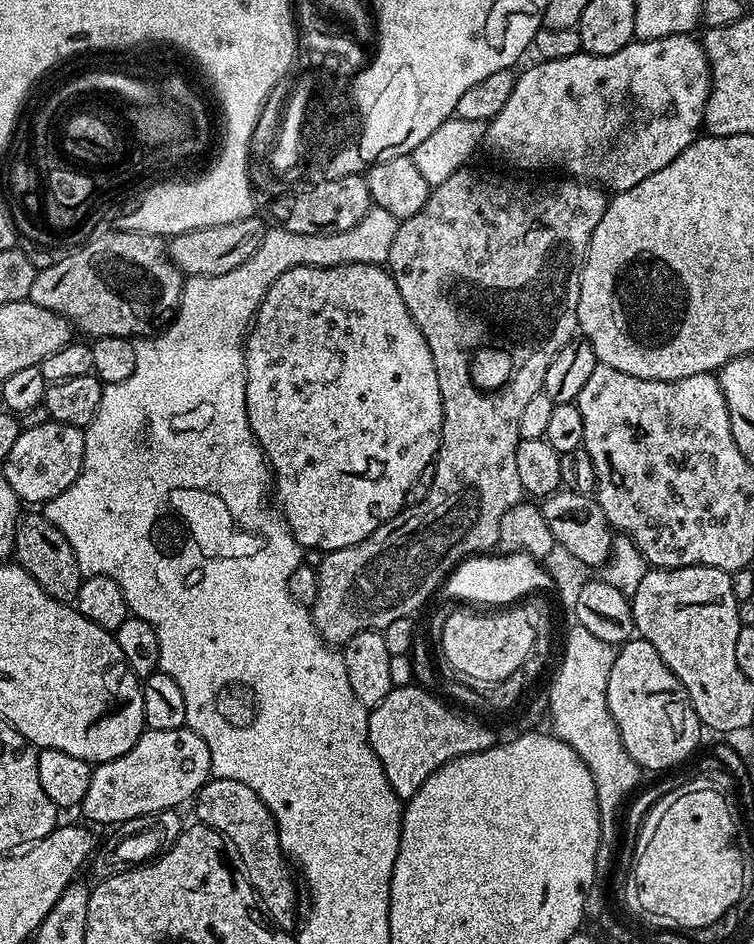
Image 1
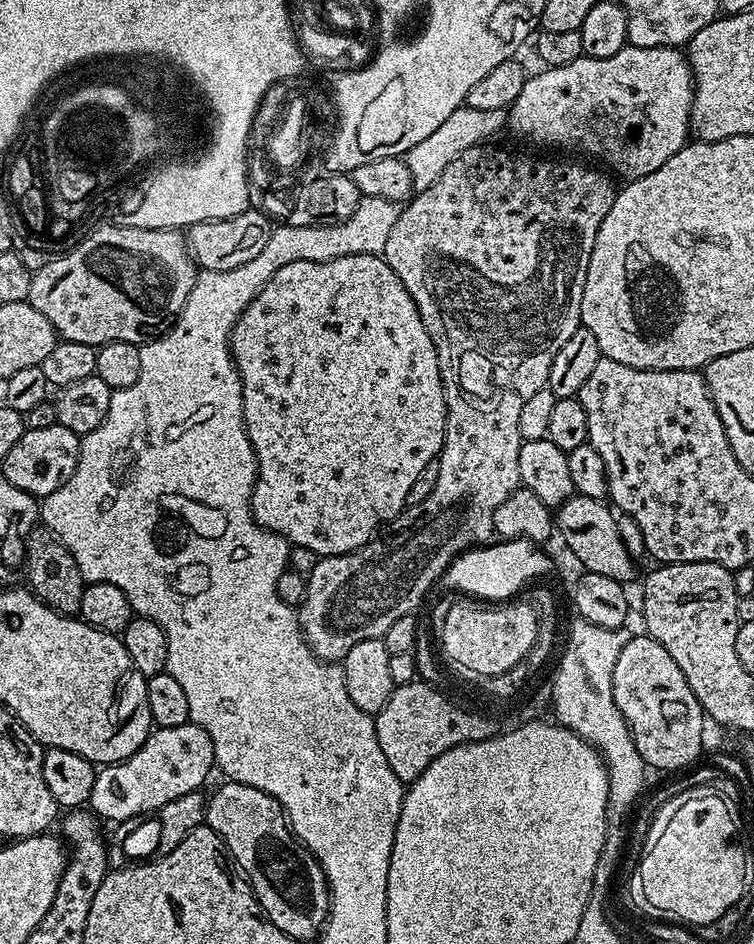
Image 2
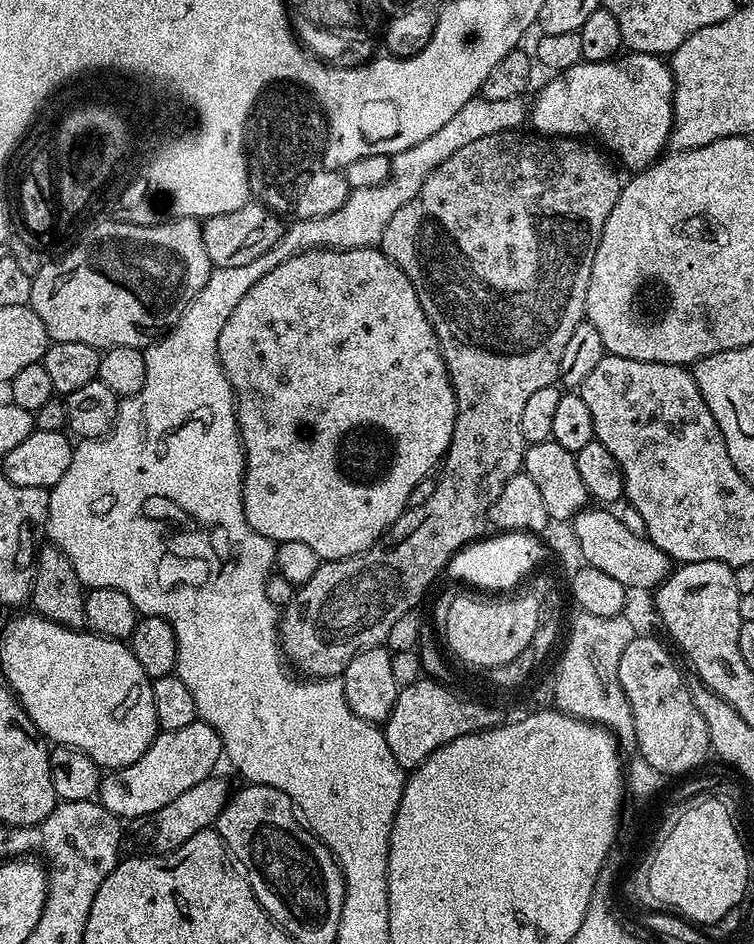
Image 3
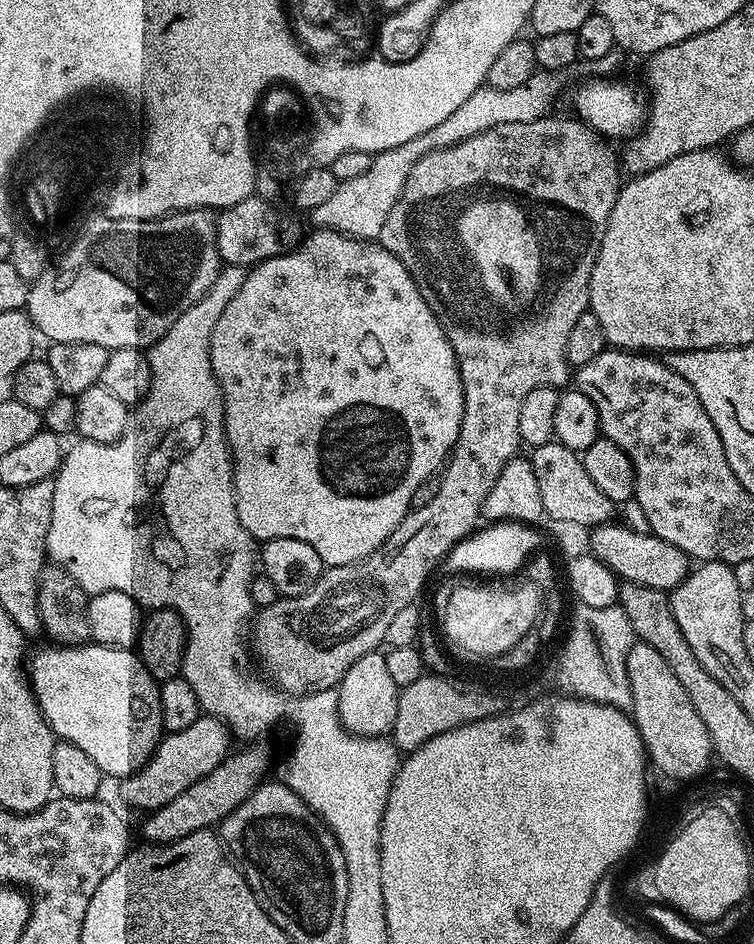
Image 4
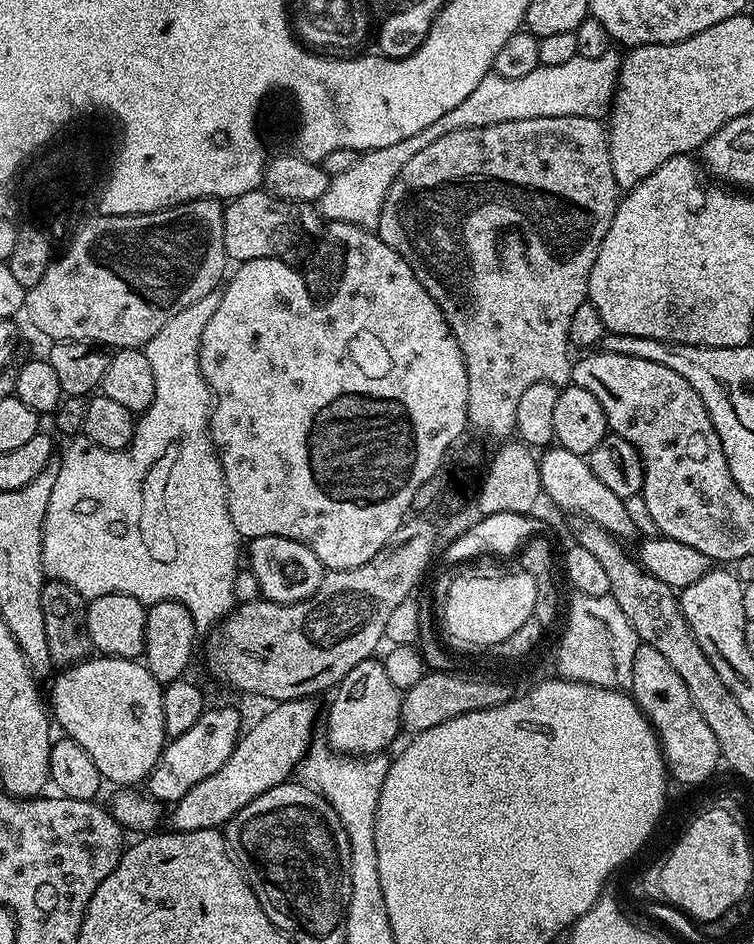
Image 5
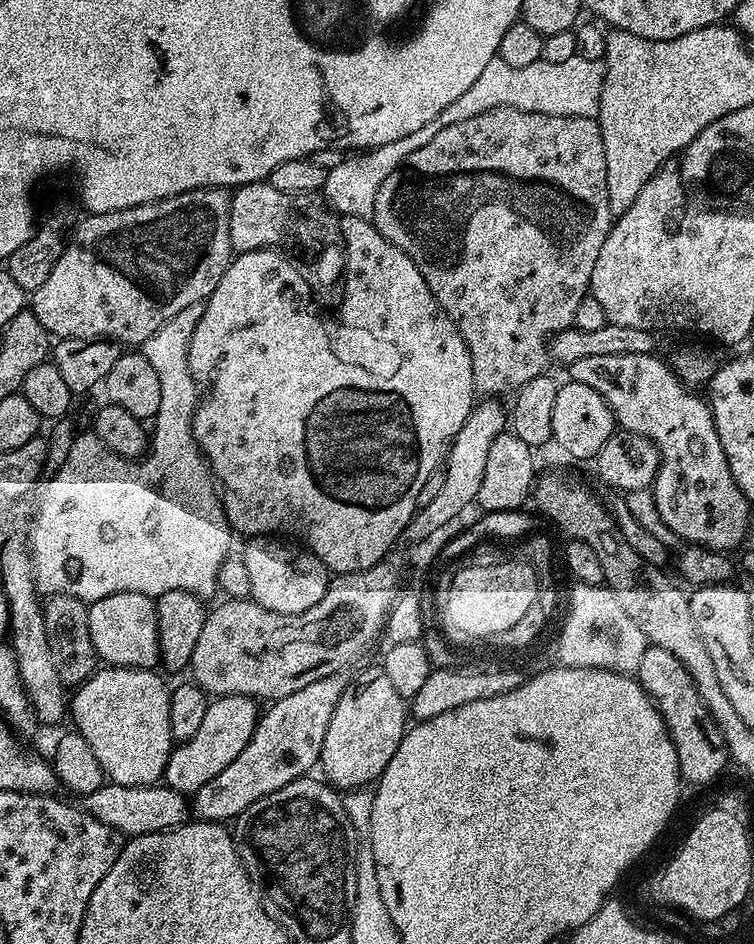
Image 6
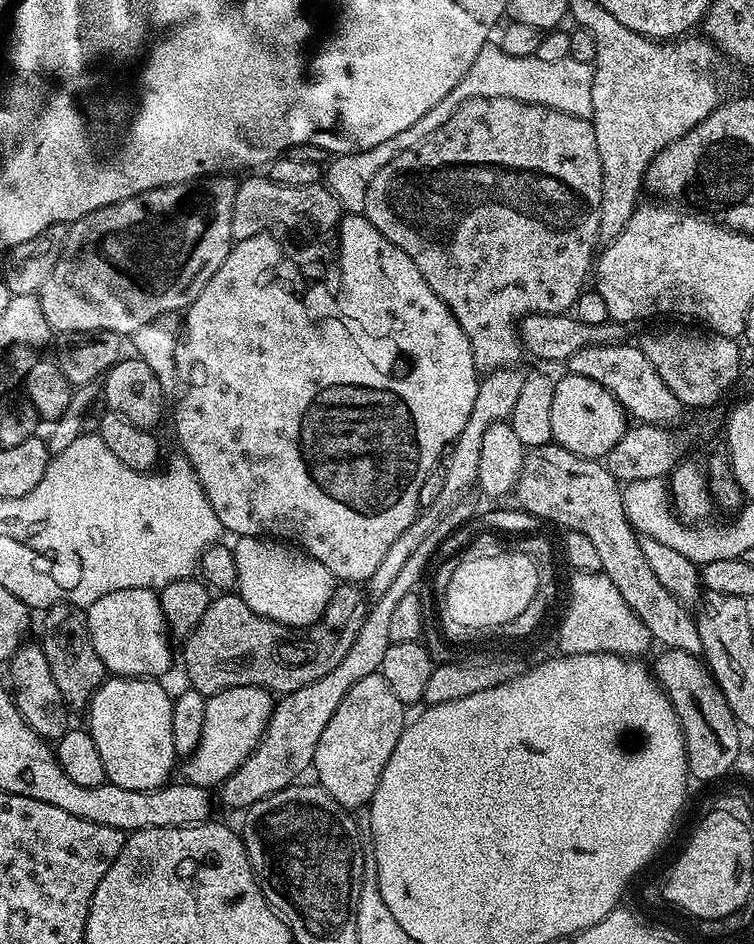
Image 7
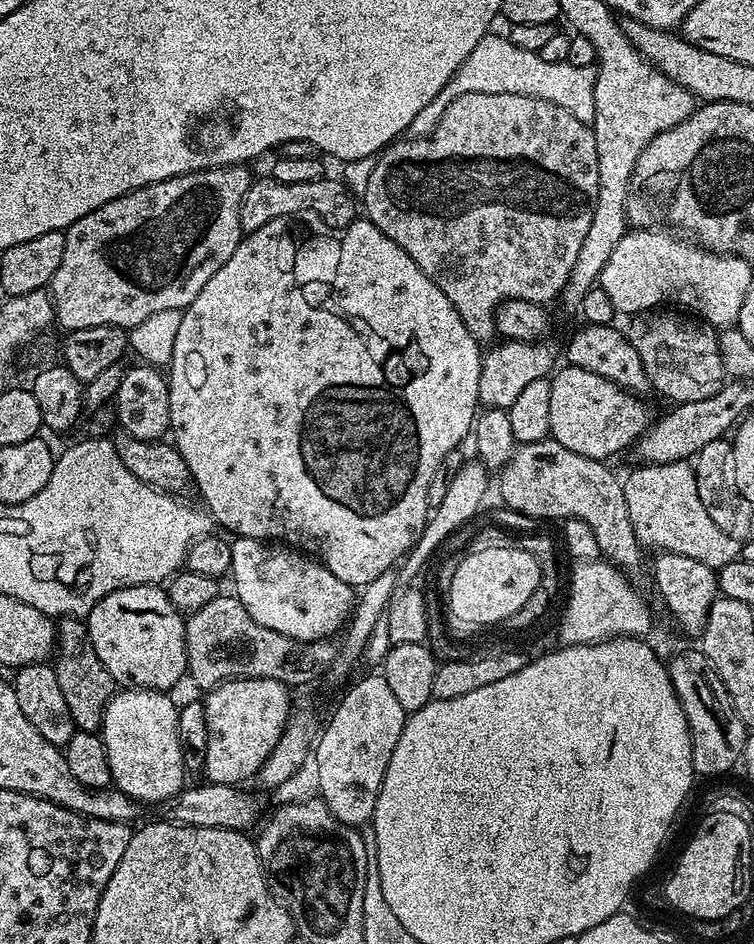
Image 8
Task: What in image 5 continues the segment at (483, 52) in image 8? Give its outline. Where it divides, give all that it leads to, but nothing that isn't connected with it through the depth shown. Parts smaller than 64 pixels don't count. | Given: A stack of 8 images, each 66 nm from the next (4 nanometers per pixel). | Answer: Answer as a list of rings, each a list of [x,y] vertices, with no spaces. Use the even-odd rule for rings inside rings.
[[[610,50],[602,54],[602,58],[582,58],[576,55],[570,58],[570,62],[562,62],[562,66],[546,66],[541,63],[523,78],[486,75],[464,101],[454,106],[456,116],[448,116],[448,124],[458,126],[440,128],[438,138],[454,134],[454,130],[481,128],[494,122],[514,122],[522,118],[607,117],[620,79],[621,59],[619,51],[616,53],[616,50]]]

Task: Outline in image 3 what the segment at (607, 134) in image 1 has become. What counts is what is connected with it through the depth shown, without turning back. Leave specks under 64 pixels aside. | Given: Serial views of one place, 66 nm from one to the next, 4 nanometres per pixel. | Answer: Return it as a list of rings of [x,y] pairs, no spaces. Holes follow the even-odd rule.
[[[628,52],[611,60],[575,64],[548,79],[552,80],[541,86],[536,101],[530,104],[530,124],[539,135],[587,138],[612,151],[611,155],[631,170],[649,168],[661,159],[663,148],[669,147],[674,82],[671,67],[661,57]]]

